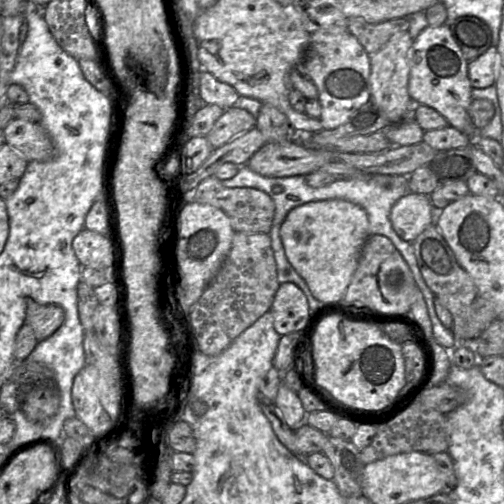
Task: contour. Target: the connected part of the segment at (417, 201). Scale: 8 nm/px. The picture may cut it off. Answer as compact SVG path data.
M407 193L393 205L390 220L396 234L413 243L427 227L435 224L435 208L427 195Z

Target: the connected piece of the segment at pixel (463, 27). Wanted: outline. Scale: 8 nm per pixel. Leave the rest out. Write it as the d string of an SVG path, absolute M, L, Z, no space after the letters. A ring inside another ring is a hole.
M459 17L449 28L467 61L475 61L492 46L491 29L477 17Z

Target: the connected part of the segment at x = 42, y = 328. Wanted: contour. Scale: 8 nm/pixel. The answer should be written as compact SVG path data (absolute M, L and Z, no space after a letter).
M27 297L24 323L31 326L39 342L55 333L64 320L65 312L61 306L57 304L38 304Z

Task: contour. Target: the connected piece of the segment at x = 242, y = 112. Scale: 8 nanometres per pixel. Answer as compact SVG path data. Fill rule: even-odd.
M232 106L225 109L206 137L212 148L216 149L254 126L256 126L254 115L245 109Z

